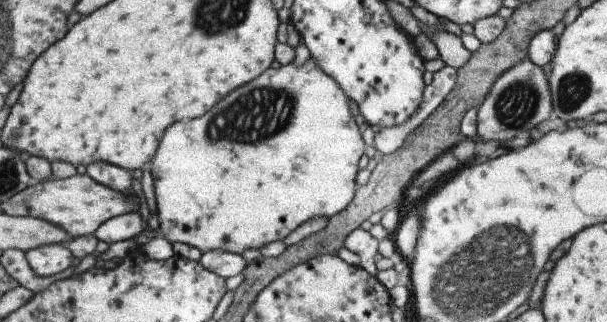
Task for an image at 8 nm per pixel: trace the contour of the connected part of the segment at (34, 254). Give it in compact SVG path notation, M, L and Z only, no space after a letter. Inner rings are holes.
M63 244L41 245L25 251L24 255L32 273L40 277L64 271L73 259L70 250Z

